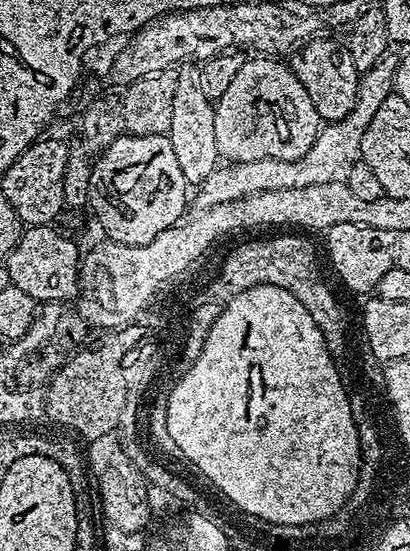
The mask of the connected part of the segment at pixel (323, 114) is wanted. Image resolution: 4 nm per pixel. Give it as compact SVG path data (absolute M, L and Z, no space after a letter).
M320 37L309 38L291 55L290 69L298 76L302 88L306 88L320 119L325 123L337 122L354 108L361 73L356 70L351 53L343 41Z

